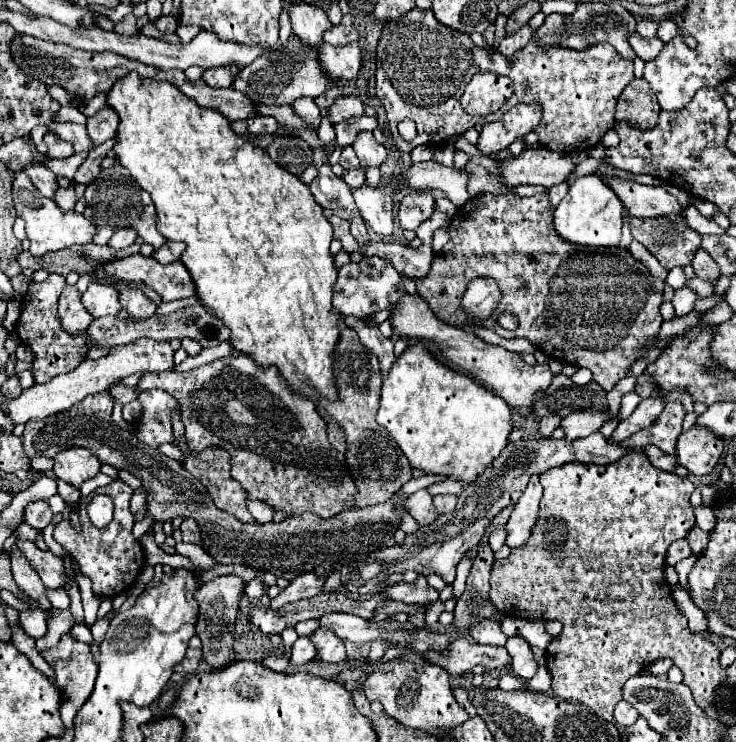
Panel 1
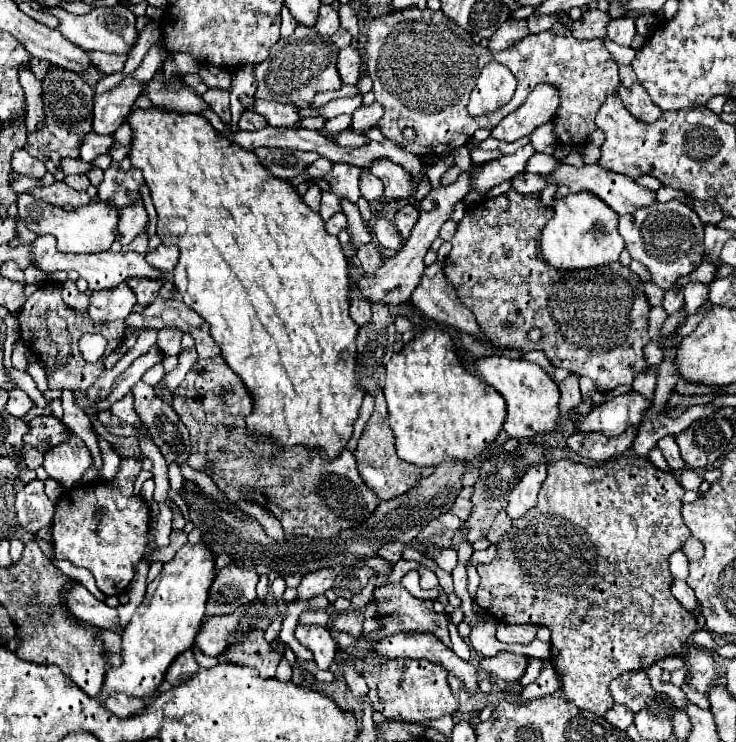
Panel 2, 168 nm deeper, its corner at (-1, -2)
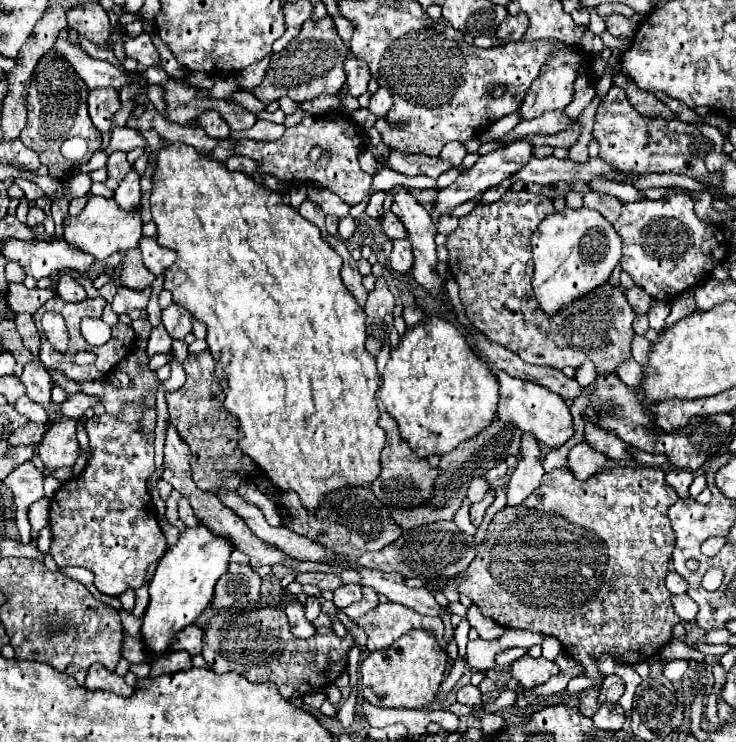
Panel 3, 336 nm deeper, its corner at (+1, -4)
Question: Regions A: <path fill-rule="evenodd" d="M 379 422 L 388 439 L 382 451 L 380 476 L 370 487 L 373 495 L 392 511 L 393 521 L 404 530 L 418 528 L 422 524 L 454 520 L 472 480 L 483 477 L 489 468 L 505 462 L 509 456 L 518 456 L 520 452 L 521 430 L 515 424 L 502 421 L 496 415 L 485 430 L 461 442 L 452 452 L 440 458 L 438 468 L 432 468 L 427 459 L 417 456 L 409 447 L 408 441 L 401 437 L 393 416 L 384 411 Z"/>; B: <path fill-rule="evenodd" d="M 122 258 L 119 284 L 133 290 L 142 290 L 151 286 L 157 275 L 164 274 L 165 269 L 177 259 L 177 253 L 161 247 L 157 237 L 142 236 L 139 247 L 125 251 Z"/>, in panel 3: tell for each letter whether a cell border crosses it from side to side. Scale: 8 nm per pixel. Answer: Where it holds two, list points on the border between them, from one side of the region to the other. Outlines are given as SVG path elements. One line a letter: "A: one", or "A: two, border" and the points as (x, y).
A: two, border (438, 467), (439, 474), (435, 481), (435, 489), (426, 502), (409, 509), (391, 510)
B: two, border (139, 247), (142, 263), (155, 276)

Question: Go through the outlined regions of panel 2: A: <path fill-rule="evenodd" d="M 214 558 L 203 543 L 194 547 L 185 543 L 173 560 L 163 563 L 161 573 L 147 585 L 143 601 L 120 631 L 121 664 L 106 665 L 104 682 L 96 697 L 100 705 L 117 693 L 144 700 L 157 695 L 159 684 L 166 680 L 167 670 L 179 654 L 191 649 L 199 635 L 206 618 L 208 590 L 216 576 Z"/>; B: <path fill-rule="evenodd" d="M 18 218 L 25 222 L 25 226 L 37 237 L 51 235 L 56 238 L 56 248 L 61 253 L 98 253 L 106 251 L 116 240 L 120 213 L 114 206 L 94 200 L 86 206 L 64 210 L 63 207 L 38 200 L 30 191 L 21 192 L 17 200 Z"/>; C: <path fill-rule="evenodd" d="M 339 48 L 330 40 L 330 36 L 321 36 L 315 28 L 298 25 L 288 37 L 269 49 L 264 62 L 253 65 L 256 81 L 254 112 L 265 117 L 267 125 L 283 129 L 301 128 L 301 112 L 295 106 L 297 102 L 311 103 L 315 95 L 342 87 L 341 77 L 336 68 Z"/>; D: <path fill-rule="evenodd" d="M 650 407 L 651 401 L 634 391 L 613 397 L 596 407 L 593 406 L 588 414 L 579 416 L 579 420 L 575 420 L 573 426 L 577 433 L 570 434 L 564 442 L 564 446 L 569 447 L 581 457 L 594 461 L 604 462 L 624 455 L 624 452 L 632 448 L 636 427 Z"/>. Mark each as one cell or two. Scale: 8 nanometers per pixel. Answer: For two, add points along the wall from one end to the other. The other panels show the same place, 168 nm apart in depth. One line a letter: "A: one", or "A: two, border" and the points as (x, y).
A: one
B: one
C: two, border (254, 99), (260, 98), (294, 104)
D: two, border (635, 427), (629, 425), (620, 434), (612, 436), (599, 432), (577, 433)

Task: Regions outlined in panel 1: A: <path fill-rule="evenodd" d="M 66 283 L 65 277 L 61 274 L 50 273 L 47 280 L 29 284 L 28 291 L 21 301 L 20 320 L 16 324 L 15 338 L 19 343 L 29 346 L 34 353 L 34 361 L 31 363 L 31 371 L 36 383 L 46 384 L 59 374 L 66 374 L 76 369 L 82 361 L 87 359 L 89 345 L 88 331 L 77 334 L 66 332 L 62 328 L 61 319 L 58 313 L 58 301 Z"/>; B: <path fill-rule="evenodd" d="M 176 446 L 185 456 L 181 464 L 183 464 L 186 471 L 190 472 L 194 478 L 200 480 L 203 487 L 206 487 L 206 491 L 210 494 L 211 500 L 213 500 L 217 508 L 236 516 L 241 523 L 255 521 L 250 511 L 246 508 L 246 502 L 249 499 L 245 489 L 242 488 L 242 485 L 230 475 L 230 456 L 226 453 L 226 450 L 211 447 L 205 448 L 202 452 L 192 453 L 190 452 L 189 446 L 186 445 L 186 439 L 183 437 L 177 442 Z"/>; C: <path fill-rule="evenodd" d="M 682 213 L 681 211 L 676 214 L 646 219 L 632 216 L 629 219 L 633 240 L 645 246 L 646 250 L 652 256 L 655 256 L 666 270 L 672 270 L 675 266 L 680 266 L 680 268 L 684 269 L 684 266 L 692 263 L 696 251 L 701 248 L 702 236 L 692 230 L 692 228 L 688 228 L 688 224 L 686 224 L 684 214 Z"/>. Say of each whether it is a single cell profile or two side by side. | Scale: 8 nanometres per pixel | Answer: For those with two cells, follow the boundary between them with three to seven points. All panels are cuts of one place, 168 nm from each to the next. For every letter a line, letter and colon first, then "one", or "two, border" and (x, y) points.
A: one
B: one
C: one

